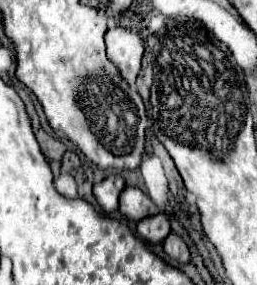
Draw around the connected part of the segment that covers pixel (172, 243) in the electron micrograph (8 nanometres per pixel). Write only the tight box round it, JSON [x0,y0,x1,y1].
[163,233,191,263]

